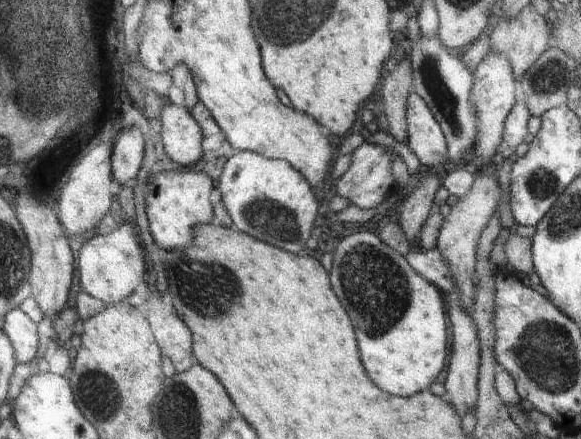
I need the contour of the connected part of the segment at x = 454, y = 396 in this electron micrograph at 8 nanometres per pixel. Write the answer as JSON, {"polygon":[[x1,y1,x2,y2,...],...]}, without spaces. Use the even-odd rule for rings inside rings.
{"polygon":[[451,299,450,302,452,303,450,309,452,352,451,361,442,382,447,393,446,400,451,401,455,411,463,416,468,411,475,410,477,405,477,381,480,381,481,377,479,363,482,363,482,359,479,359,479,353,482,353,482,351,479,351,479,349,482,349,482,345,479,345,480,339,477,339,477,327,475,327,474,321,471,321,469,312,463,311,463,307,457,304,455,300]]}

